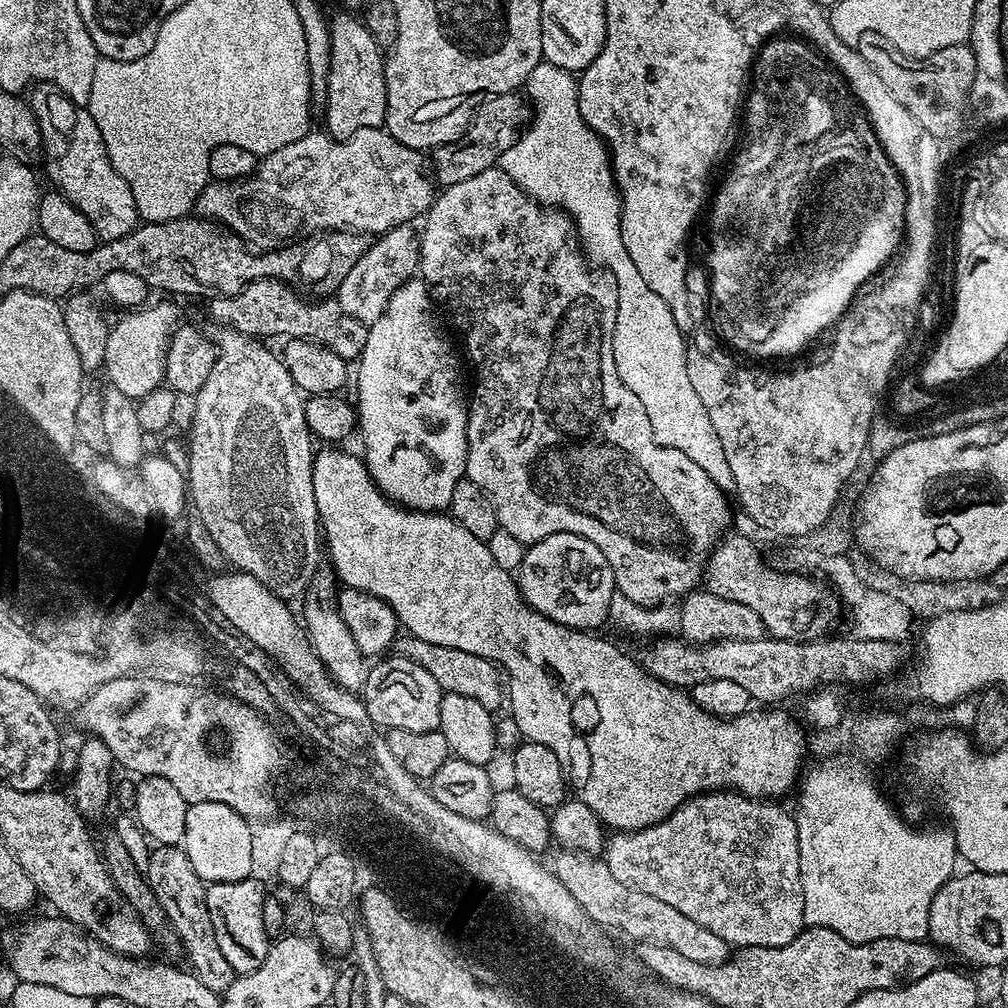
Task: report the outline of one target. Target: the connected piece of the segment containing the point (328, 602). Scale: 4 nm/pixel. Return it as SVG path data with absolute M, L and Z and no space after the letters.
M324 570L317 571L314 583L303 597L305 600L302 620L306 625L306 635L316 652L316 657L332 675L332 681L348 692L359 693L363 689L364 679L368 677L369 665L366 663L365 656L358 650L358 642L354 642L354 634L350 634L346 622L340 617L334 592L332 596L334 580L329 573L328 576Z

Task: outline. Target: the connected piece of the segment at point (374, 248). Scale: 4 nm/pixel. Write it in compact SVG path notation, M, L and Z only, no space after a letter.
M412 224L392 228L375 240L354 264L350 274L346 274L340 289L334 293L335 300L340 303L342 310L346 310L346 314L350 314L350 318L367 325L382 318L394 290L413 279L420 266L420 238Z

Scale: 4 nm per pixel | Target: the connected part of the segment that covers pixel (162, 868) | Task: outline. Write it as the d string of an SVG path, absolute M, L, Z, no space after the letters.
M156 846L149 854L149 866L146 871L148 885L154 890L158 902L166 910L172 929L178 934L183 951L188 952L191 971L202 982L210 986L217 994L222 994L234 983L236 971L226 962L226 954L218 950L218 938L214 934L214 922L210 922L210 910L206 906L205 881L190 866L190 858L180 846Z

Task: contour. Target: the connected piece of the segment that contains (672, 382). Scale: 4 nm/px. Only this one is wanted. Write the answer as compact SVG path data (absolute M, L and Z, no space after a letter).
M541 62L528 75L526 91L527 99L536 103L536 112L534 108L530 123L510 150L502 154L498 167L538 203L559 210L565 217L572 216L583 255L593 265L600 264L596 266L608 271L618 282L618 318L612 335L614 362L624 385L634 390L642 406L646 406L654 438L662 446L682 450L686 458L698 462L725 494L735 493L726 450L722 450L722 442L718 442L718 434L710 426L710 414L706 414L702 398L690 386L690 374L686 374L685 333L674 322L670 306L642 282L642 274L638 274L630 254L626 254L626 246L622 246L620 190L616 187L608 145L584 121L576 105L577 77Z

